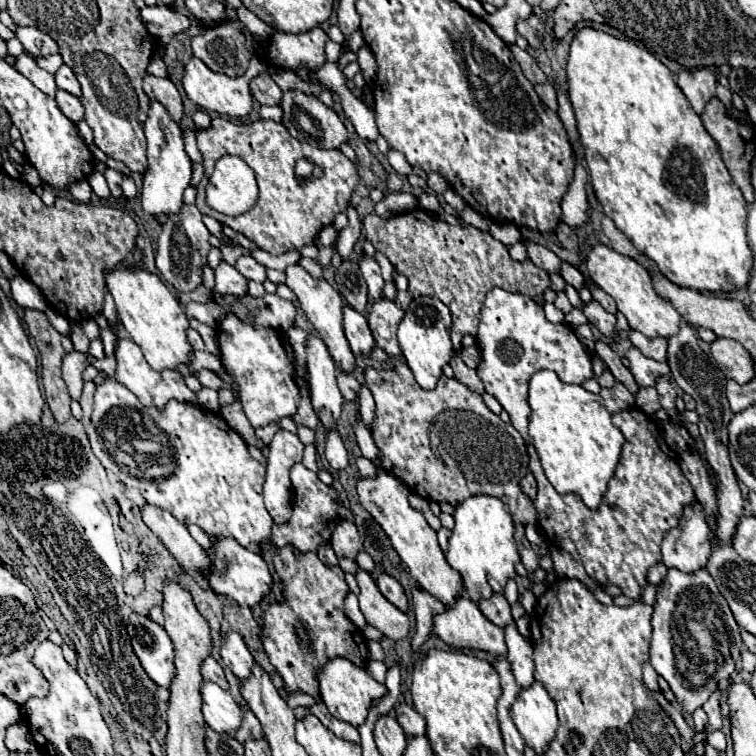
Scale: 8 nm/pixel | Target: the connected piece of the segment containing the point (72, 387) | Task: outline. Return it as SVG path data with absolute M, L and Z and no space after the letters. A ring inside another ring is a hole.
M70 352L64 362L62 362L62 374L68 384L72 400L80 400L78 396L82 394L82 370L86 368L86 356L82 352Z

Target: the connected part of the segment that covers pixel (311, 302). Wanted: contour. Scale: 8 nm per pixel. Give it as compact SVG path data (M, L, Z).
M292 264L292 266L286 268L286 284L298 296L300 308L306 312L308 320L320 332L320 338L328 346L328 350L330 350L334 362L338 364L338 368L344 370L344 372L350 372L354 368L354 354L352 354L352 350L348 346L344 330L342 330L342 304L344 304L342 296L324 278L320 278L320 280L312 278L300 264Z

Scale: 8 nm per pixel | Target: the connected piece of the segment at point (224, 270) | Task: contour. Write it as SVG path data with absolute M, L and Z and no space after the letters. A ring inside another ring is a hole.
M220 262L216 268L216 294L246 294L248 280L228 262Z

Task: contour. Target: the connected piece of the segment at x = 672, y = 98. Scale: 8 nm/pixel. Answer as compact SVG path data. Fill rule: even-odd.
M582 28L572 44L570 44L570 56L568 56L568 98L572 102L574 114L576 114L576 126L580 132L580 140L586 148L586 162L588 162L588 172L590 172L590 182L594 186L596 198L600 200L604 214L612 218L618 230L622 230L632 244L646 254L650 260L656 262L660 272L676 286L684 288L694 288L698 292L732 292L740 286L746 286L750 280L750 268L752 268L752 250L746 240L746 214L748 214L748 204L740 192L740 188L734 184L732 176L728 174L728 168L718 152L716 142L712 136L706 132L702 126L700 116L690 108L690 102L674 82L674 74L658 60L654 58L648 50L636 46L630 40L620 40L614 38L606 32L594 30L594 28Z

